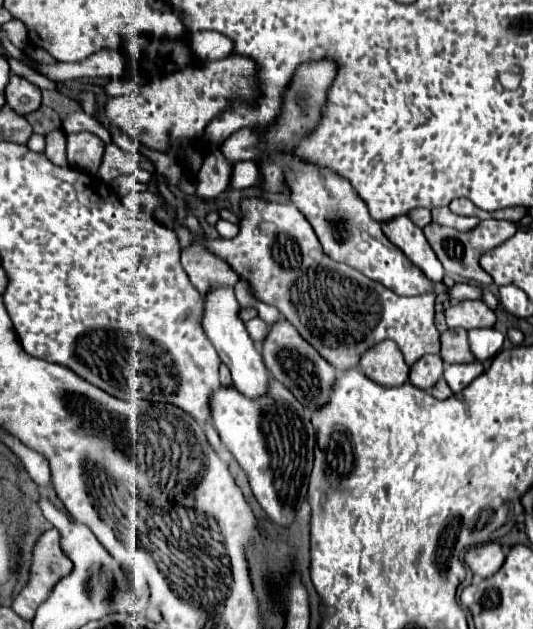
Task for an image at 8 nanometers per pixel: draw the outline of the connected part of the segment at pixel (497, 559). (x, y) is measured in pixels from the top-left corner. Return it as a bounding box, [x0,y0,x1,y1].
[465,542,505,578]

